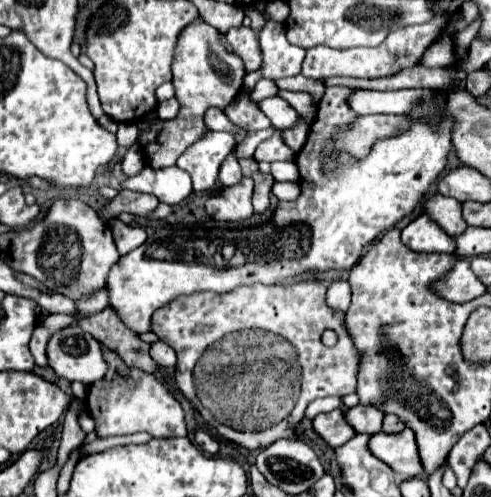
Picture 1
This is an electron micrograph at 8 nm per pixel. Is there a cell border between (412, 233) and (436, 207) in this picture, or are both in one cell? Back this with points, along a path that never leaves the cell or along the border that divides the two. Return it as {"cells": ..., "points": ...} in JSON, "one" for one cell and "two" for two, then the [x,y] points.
{"cells":"two","points":[[423,212],[428,214],[433,222],[439,224],[449,236],[454,237]]}

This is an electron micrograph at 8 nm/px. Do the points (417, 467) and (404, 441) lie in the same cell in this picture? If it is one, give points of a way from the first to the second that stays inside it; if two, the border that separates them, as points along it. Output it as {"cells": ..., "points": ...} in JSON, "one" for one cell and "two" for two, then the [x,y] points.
{"cells":"one","points":[[412,454]]}

